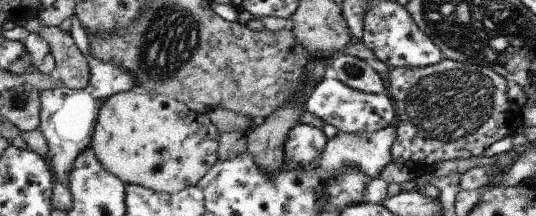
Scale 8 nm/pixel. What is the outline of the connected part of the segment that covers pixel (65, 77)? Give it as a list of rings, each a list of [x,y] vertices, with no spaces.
[[[32,18],[23,24],[29,33],[38,33],[51,47],[55,59],[54,77],[62,85],[72,90],[84,89],[91,78],[91,67],[80,52],[70,32],[62,31],[58,26],[46,27],[42,21]]]

